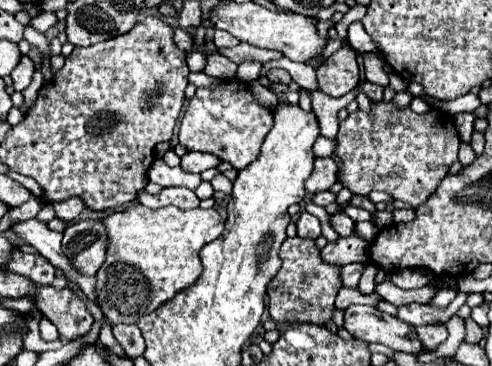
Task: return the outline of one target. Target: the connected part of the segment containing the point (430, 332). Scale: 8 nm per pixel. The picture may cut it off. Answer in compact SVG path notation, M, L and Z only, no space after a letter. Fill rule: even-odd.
M428 324L428 326L414 326L416 336L422 342L424 350L436 350L446 338L448 338L448 330L444 324Z

